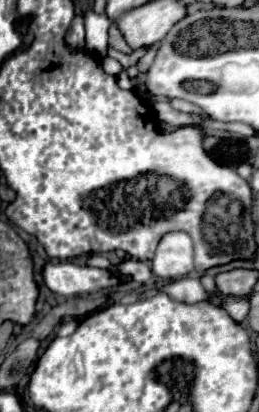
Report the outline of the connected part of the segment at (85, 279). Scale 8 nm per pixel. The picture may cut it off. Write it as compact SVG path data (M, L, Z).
M47 263L43 269L45 285L59 295L83 295L95 293L105 287L121 285L123 279L113 275L107 269L99 267L81 267L73 263Z

